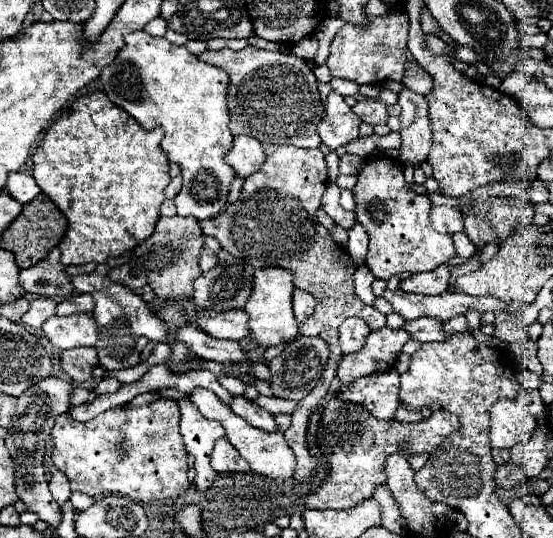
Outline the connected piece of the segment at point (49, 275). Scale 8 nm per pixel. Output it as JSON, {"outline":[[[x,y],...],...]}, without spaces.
{"outline":[[[59,247],[51,249],[47,259],[39,261],[37,265],[23,269],[19,273],[19,281],[27,293],[35,293],[41,297],[69,297],[73,295],[71,277],[65,273],[65,267],[59,261],[61,251]]]}

